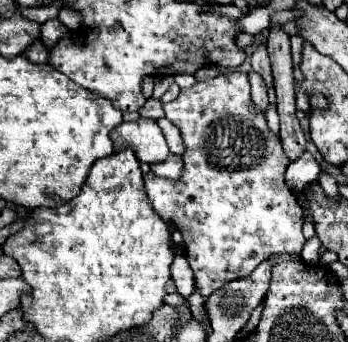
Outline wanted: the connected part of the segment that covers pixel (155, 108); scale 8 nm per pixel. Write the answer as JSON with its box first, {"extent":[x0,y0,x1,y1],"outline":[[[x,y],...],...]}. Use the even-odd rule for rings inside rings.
{"extent":[139,97,165,119],"outline":[[[149,97],[149,99],[147,99],[147,103],[139,109],[139,115],[141,115],[141,117],[149,117],[149,119],[159,119],[159,117],[163,117],[165,113],[163,113],[161,101],[159,101],[159,99]]]}

